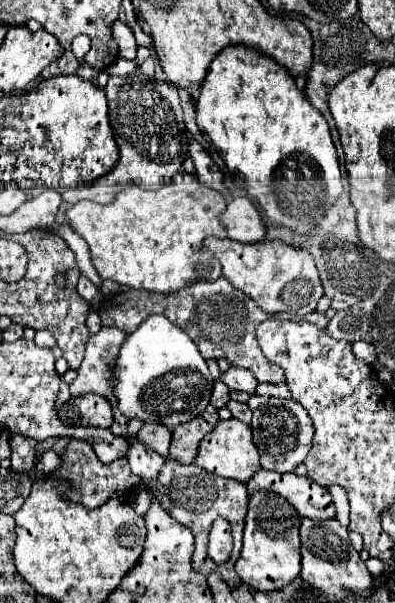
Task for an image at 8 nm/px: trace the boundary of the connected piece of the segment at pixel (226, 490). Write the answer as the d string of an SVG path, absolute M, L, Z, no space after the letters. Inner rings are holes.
M168 459L166 465L160 471L160 479L154 483L154 495L160 499L162 507L184 527L188 527L194 533L196 539L196 549L194 549L194 557L192 557L192 567L196 571L200 571L202 575L208 575L208 571L216 569L230 587L240 585L240 577L234 571L234 563L240 557L240 549L242 549L242 529L244 529L244 517L248 511L248 491L244 483L238 483L234 479L224 479L218 475L212 475L204 469L200 469L198 465L178 465L176 461ZM216 517L224 517L226 521L230 521L232 525L232 537L234 537L234 549L232 549L232 557L226 563L216 563L208 557L208 533L210 527L214 523Z

